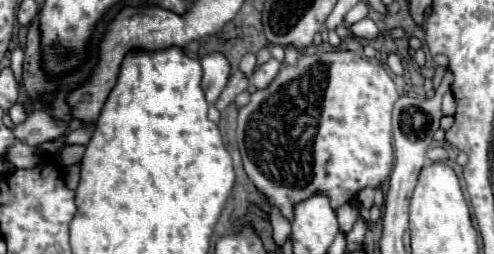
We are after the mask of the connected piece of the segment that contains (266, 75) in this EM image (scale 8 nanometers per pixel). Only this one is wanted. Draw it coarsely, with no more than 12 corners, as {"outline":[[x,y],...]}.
{"outline":[[268,60],[254,74],[254,86],[266,88],[280,70],[278,60]]}

